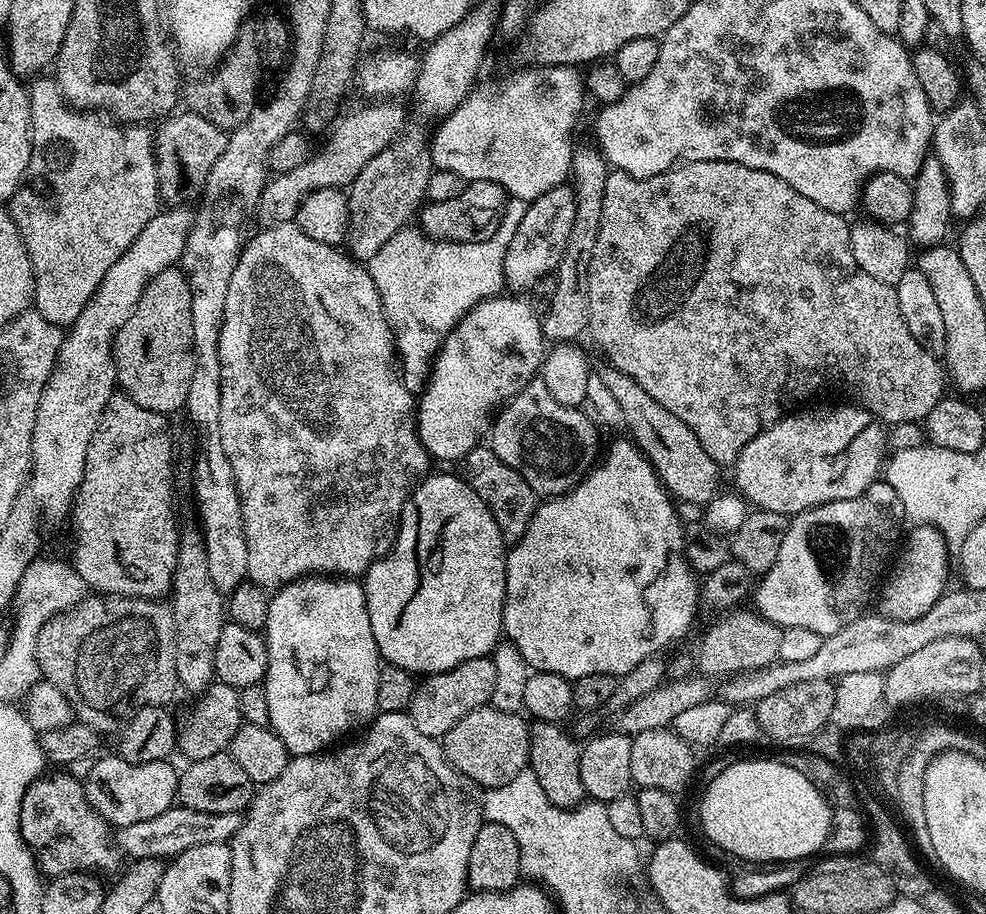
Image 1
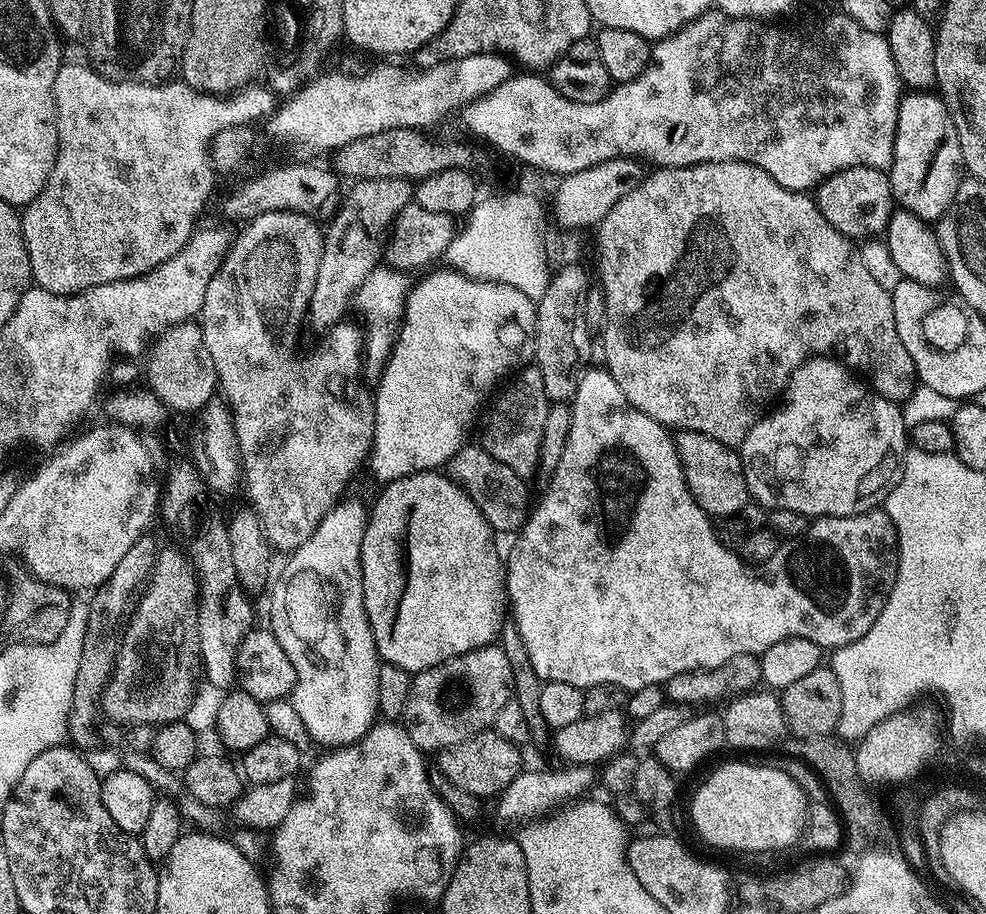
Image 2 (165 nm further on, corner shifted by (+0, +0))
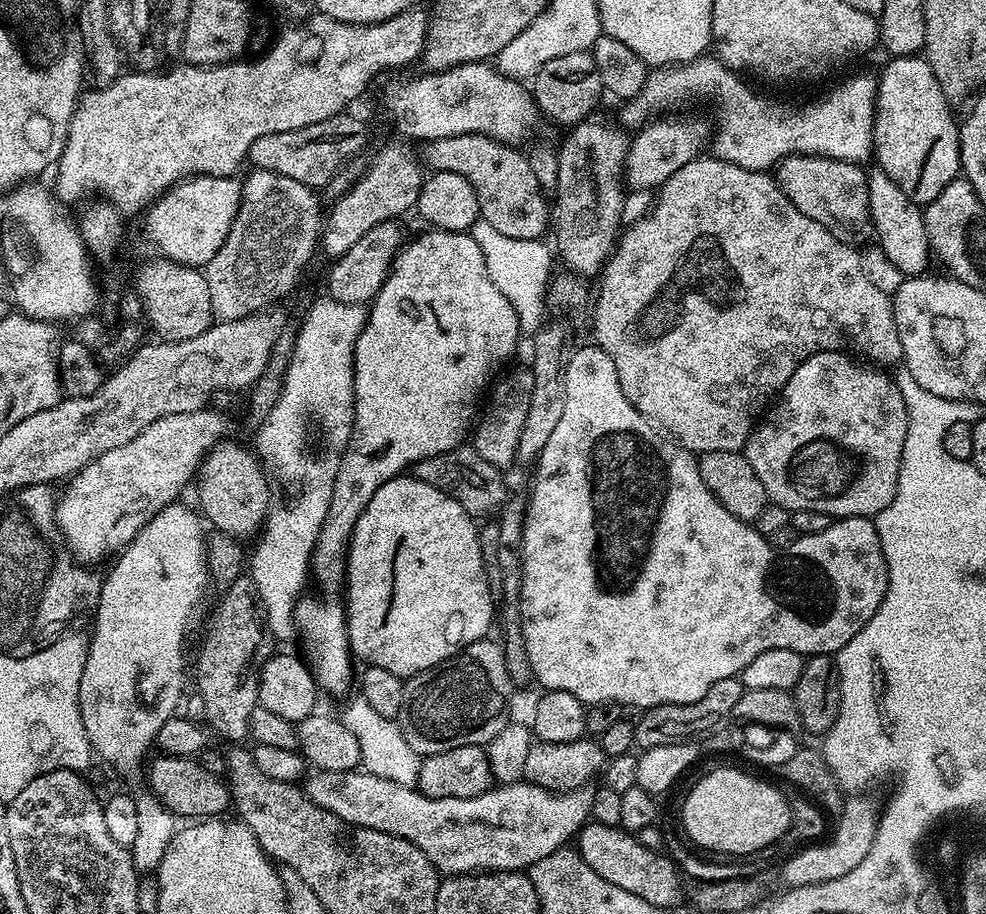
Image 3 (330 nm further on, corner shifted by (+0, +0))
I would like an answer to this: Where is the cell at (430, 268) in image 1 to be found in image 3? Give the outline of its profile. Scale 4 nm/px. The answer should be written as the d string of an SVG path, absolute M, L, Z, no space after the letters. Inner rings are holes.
M483 218L472 225L470 235L482 250L482 258L490 282L494 282L494 286L498 286L498 290L508 299L510 306L514 306L520 319L521 337L535 337L545 323L544 312L546 313L548 286L554 275L553 249L551 247L548 249L543 239L508 238L506 234L502 234L502 230L490 226Z

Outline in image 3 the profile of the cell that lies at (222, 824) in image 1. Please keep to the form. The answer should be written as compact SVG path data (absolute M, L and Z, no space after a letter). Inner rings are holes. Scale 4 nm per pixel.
M367 770L313 771L302 786L305 797L325 811L353 825L378 829L418 846L443 875L475 871L521 871L567 845L589 821L595 787L587 784L564 793L551 792L529 780L497 785L474 798L430 799L419 789L382 778Z

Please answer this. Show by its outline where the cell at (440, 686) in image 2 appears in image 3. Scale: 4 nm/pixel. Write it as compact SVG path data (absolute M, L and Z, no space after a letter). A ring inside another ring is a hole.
M492 638L475 640L467 644L458 656L451 656L436 664L417 672L415 676L404 680L402 690L402 706L400 707L399 726L402 738L420 757L442 754L446 750L454 750L458 746L486 746L500 731L504 729L506 717L504 711L508 708L508 688L510 681L507 672L504 649Z

